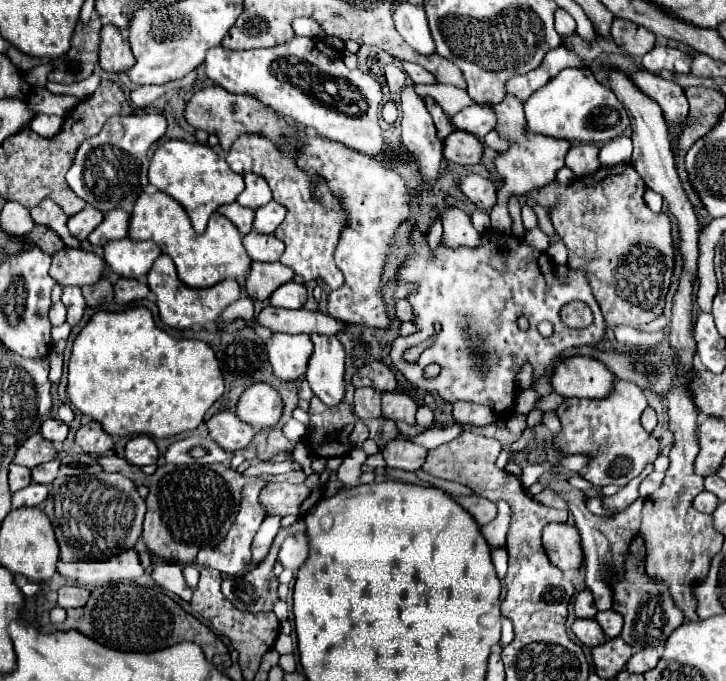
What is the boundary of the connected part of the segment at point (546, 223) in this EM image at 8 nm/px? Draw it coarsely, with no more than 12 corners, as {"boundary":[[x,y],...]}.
{"boundary":[[535,205],[537,227],[551,237],[553,225],[547,209]]}

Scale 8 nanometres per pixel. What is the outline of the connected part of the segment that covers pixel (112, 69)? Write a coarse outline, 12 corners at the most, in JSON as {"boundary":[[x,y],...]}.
{"boundary":[[101,27],[99,65],[121,73],[133,67],[127,35]]}

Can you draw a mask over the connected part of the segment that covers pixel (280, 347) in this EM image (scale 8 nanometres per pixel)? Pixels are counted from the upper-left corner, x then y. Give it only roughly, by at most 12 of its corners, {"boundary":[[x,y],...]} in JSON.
{"boundary":[[273,333],[265,349],[273,373],[295,381],[313,353],[309,335]]}

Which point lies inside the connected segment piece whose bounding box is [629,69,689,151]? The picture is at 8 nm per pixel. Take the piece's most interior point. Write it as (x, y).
(669, 95)

